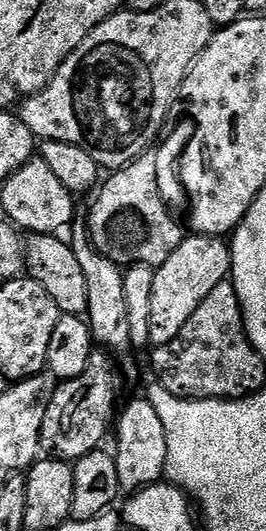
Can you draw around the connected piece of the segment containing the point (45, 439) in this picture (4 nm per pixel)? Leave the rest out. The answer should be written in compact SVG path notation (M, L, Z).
M94 351L89 360L88 372L74 380L58 383L55 394L49 398L47 414L43 418L40 447L49 451L46 453L75 462L104 445L101 443L104 442L105 435L109 432L109 423L113 420L113 399L122 384L115 371L115 360L113 364L112 359L114 357L108 351Z

